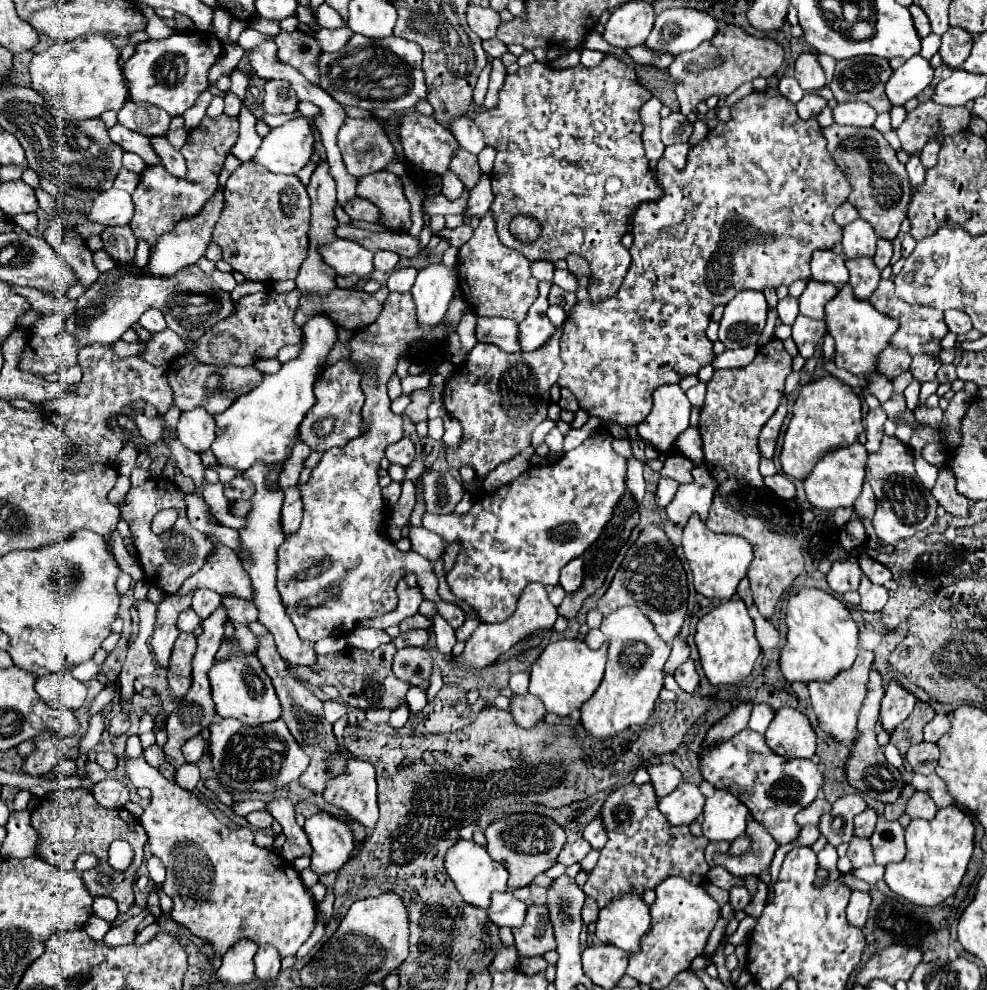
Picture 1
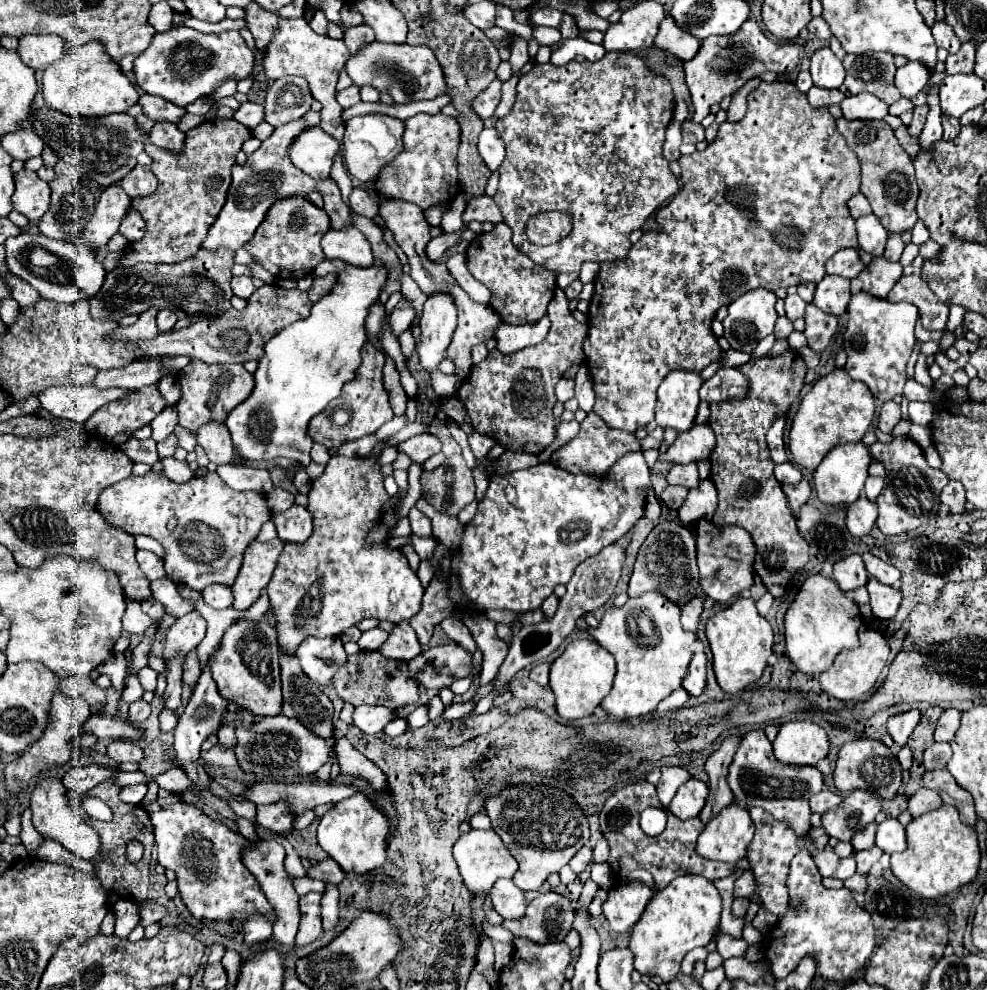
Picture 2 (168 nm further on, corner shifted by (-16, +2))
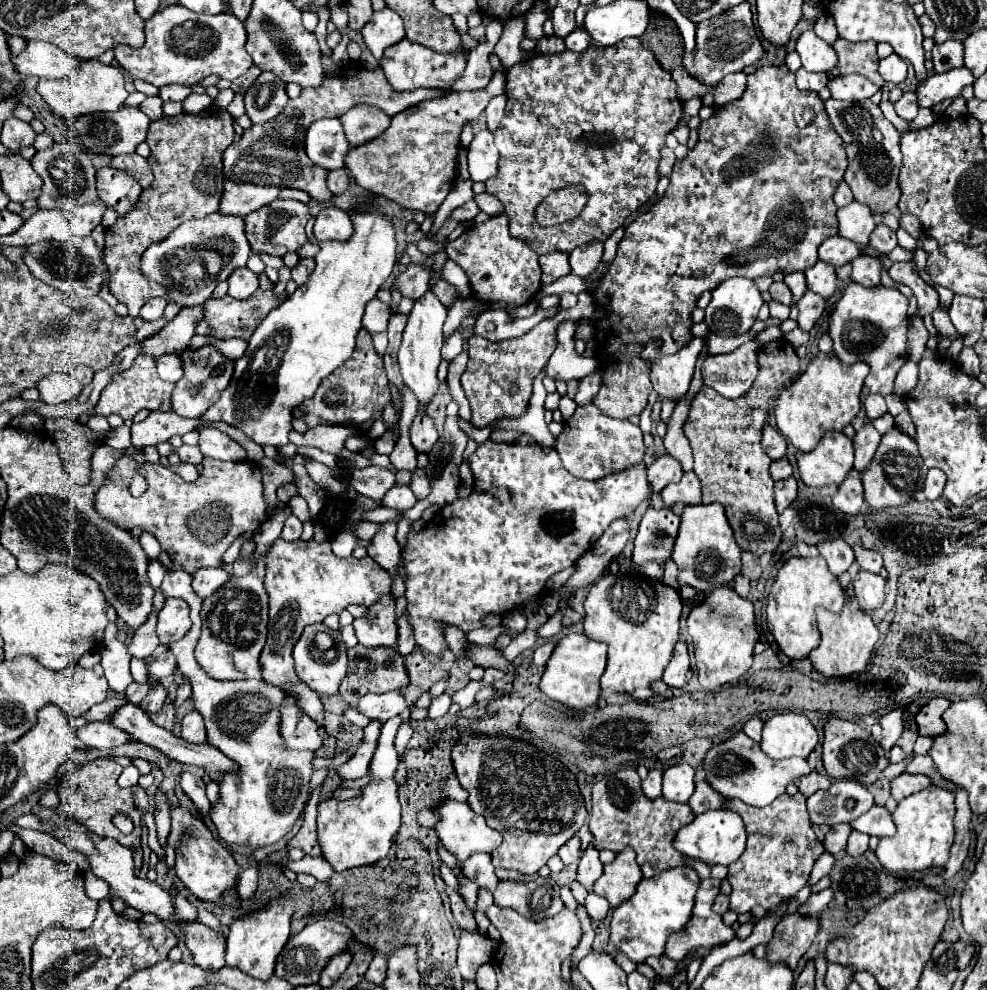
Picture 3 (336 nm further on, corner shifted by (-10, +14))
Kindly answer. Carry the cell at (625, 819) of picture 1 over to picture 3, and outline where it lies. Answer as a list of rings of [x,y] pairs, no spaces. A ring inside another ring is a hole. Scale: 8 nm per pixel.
[[[636,769],[618,771],[594,783],[592,787],[590,831],[594,835],[594,845],[598,849],[612,849],[612,851],[622,851],[626,847],[632,847],[638,855],[638,865],[644,877],[654,877],[670,867],[696,863],[690,857],[682,857],[672,845],[678,829],[692,823],[694,817],[696,815],[688,805],[672,803],[664,797],[656,797],[656,801],[650,801],[642,793],[642,779],[636,773]]]

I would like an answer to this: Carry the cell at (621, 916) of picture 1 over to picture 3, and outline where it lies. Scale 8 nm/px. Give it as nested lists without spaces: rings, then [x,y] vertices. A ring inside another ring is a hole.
[[[626,847],[618,851],[614,863],[604,865],[602,877],[594,883],[594,893],[604,895],[612,909],[622,905],[622,901],[628,901],[634,895],[636,885],[642,879],[642,871],[636,863],[636,853]]]

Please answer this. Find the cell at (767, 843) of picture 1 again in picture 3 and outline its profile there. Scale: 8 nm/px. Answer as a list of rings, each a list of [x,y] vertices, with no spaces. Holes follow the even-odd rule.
[[[784,793],[768,807],[750,807],[738,799],[728,801],[726,807],[740,813],[748,831],[746,851],[728,867],[730,871],[726,879],[732,885],[730,909],[736,913],[746,913],[754,905],[772,909],[808,885],[812,865],[824,851],[824,845],[816,835],[812,837],[812,823],[808,819],[806,797],[802,793]]]

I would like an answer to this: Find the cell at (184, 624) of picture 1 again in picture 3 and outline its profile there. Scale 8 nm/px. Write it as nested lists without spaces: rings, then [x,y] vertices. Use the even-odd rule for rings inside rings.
[[[166,599],[164,609],[158,613],[156,635],[160,645],[172,645],[174,641],[182,639],[192,627],[190,621],[190,607],[182,599]]]

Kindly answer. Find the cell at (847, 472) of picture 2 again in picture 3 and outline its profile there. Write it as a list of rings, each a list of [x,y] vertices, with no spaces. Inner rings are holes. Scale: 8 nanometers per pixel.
[[[838,431],[826,433],[814,451],[798,457],[800,479],[808,487],[840,485],[854,467],[854,443]]]

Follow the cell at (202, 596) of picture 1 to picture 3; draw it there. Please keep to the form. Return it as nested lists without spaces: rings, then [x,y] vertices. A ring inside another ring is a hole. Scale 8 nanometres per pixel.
[[[206,567],[194,575],[192,587],[198,597],[210,597],[210,593],[216,593],[226,581],[228,581],[228,573],[224,569]]]

